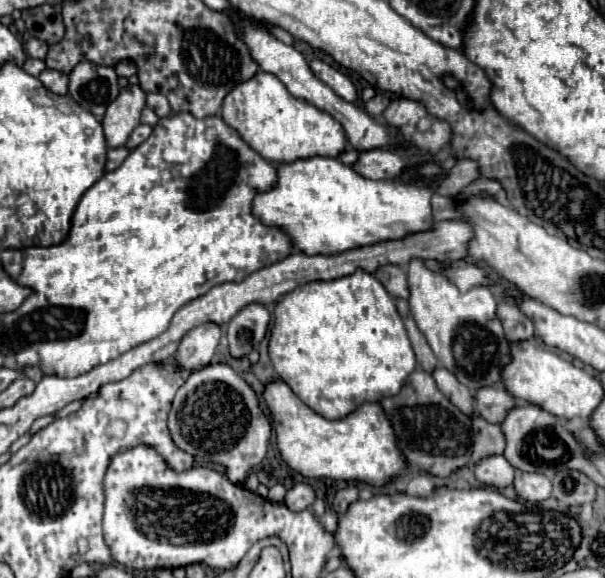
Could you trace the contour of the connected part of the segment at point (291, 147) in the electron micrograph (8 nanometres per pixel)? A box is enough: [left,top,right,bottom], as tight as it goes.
[221,72,347,164]

